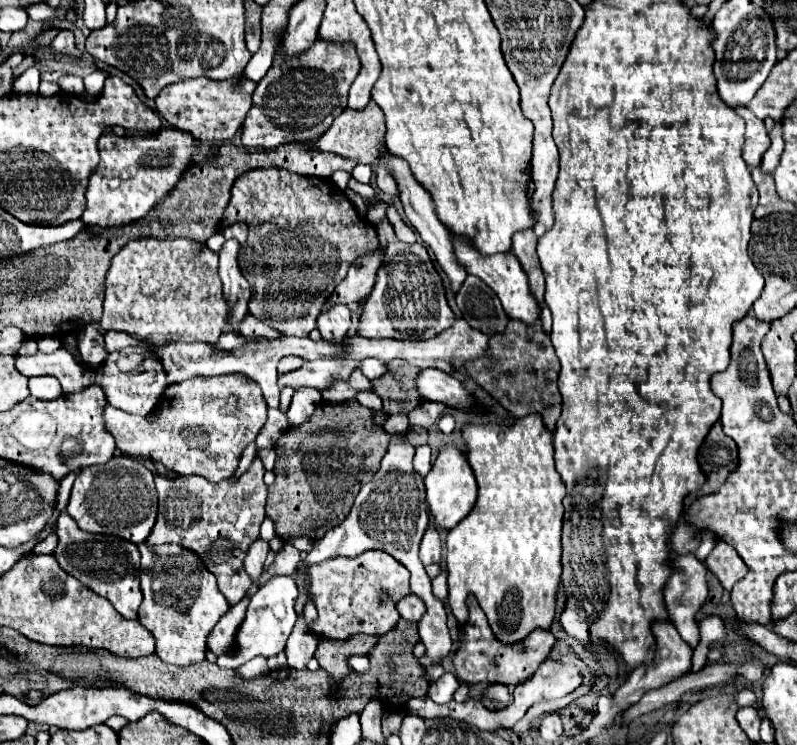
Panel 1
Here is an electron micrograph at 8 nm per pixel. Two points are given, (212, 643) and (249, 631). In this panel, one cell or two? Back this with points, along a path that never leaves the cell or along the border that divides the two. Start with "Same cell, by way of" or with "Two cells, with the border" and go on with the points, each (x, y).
Two cells, with the border (218, 656), (228, 653), (234, 648), (235, 635), (238, 633), (243, 619), (245, 619), (250, 598)

